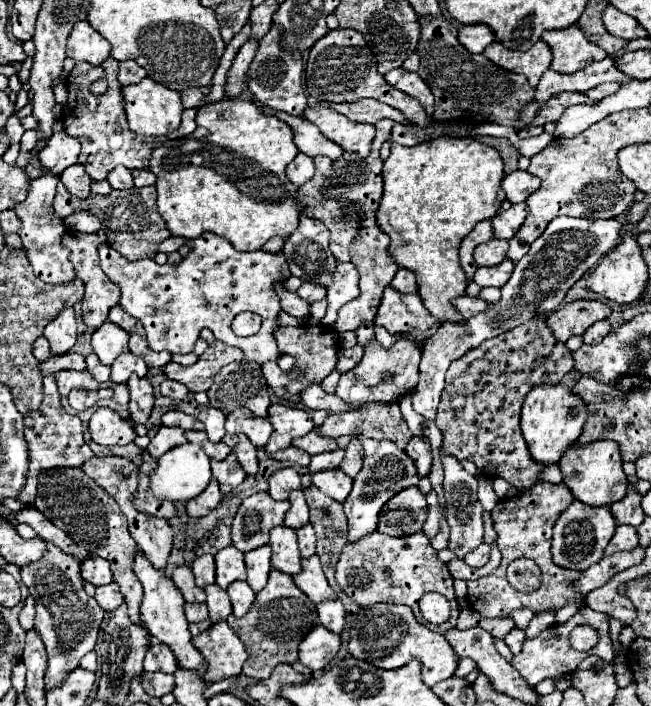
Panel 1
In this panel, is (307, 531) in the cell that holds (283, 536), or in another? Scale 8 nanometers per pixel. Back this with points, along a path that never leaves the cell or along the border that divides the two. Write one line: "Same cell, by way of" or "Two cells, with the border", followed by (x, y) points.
Two cells, with the border (296, 531), (297, 541), (299, 544), (299, 553), (303, 559)

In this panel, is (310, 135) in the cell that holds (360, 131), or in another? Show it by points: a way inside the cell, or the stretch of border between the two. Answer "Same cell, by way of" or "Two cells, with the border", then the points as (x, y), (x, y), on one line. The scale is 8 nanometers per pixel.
Two cells, with the border (305, 119), (316, 125), (328, 140), (337, 142), (338, 146), (341, 146), (345, 152)

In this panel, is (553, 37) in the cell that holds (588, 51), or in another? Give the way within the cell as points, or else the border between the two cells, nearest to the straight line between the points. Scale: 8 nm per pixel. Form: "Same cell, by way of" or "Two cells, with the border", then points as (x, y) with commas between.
Same cell, by way of (573, 38)

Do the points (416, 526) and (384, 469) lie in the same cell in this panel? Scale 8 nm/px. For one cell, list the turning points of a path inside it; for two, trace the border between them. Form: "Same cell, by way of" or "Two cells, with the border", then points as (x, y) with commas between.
Two cells, with the border (377, 531), (381, 507), (386, 502), (389, 502), (390, 498), (393, 498), (398, 492), (409, 487), (418, 487)

